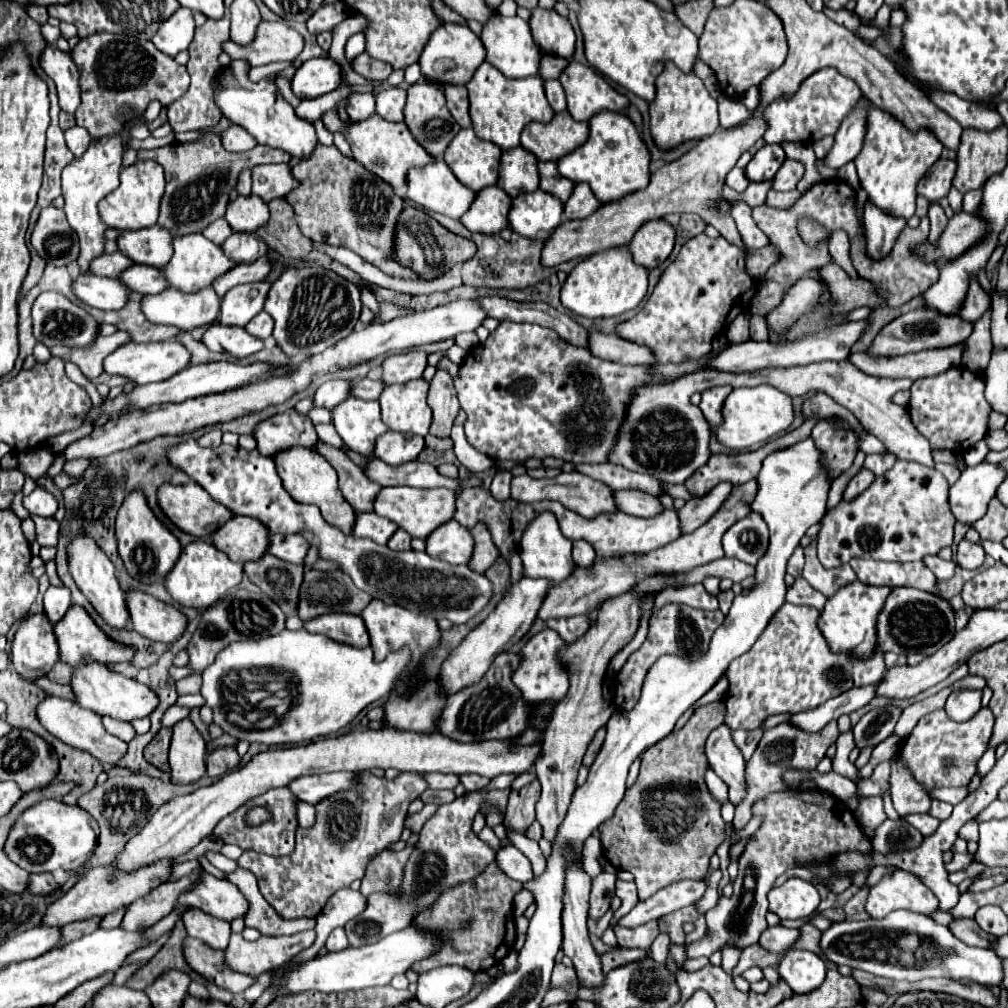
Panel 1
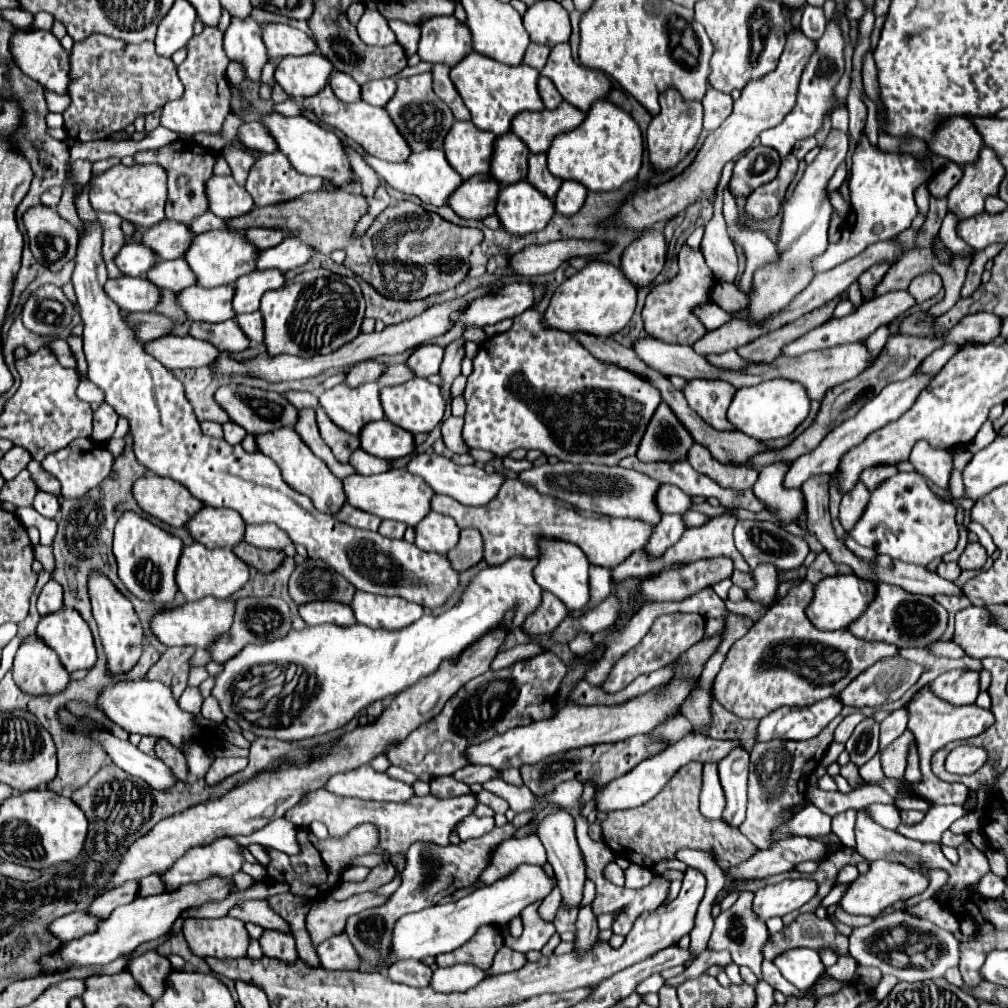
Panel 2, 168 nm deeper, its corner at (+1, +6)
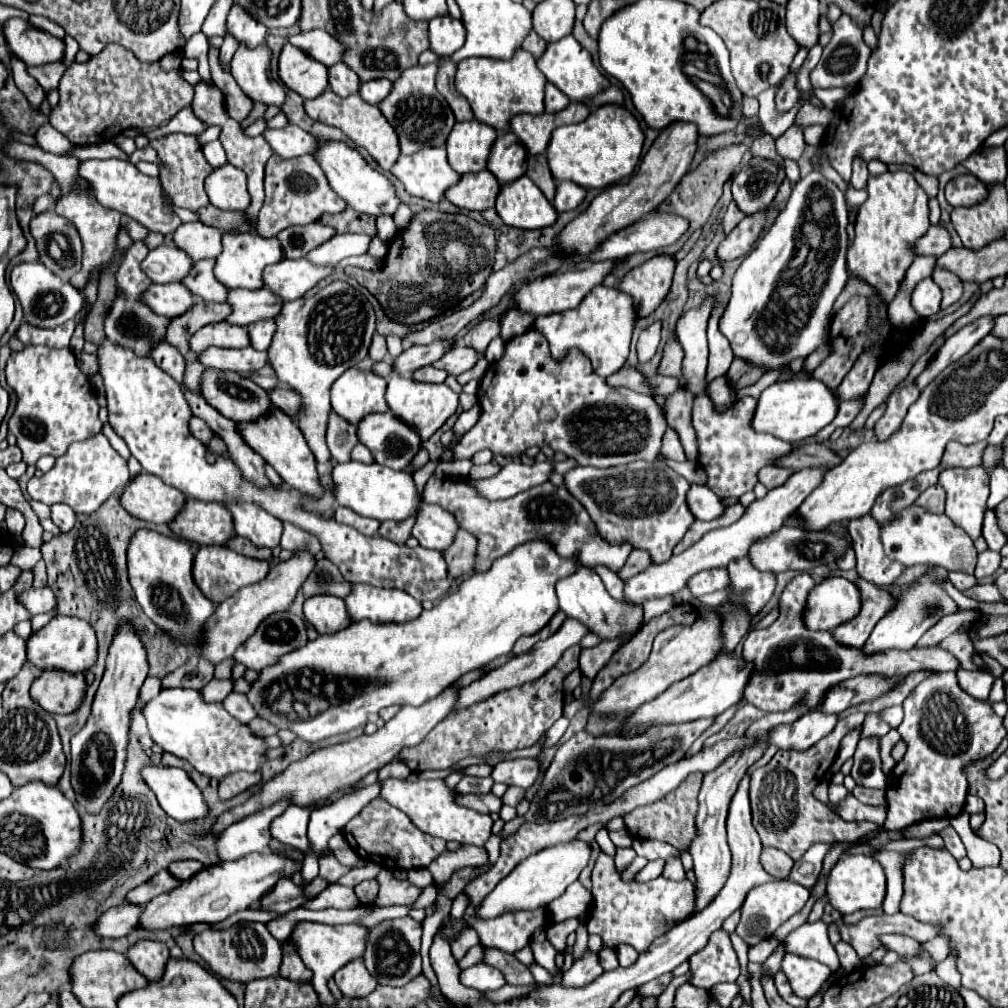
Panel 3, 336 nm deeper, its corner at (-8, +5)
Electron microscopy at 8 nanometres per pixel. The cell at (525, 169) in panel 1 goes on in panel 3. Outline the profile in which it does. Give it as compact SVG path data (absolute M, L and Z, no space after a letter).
M505 133L495 139L487 159L487 169L493 171L501 185L507 185L525 175L525 157L527 151L519 139L515 139L511 133Z

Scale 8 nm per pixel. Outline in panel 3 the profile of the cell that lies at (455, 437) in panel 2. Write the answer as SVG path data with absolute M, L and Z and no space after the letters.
M475 403L469 411L463 411L463 413L459 415L455 427L453 427L455 435L463 435L463 433L467 433L467 431L477 423L479 415L481 415L481 405L479 405L479 403Z

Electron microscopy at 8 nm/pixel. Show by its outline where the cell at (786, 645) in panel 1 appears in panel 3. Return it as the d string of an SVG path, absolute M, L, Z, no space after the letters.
M809 573L795 575L781 593L779 607L781 615L775 623L767 629L751 631L743 641L743 657L753 659L755 671L751 675L751 683L747 685L745 699L759 707L765 713L771 711L787 711L791 703L807 699L807 705L815 709L823 695L845 679L857 675L879 675L879 677L893 677L893 675L909 675L915 671L957 671L961 669L959 659L955 659L943 647L931 649L913 649L913 651L885 651L883 655L871 655L871 659L863 659L859 649L853 647L839 647L835 639L831 639L829 631L809 631L803 625L803 607L809 591L815 587L815 581Z

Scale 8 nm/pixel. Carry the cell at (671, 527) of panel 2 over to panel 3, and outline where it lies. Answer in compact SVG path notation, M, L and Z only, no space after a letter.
M633 549L631 553L629 553L629 557L627 557L627 561L625 561L625 565L617 571L617 575L619 575L619 579L631 579L633 575L637 575L637 573L641 573L645 567L649 567L651 565L651 561L649 561L649 555L645 553L645 551L639 551L639 549Z

